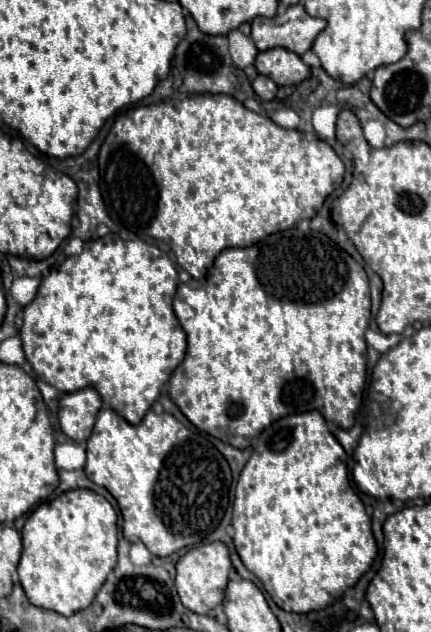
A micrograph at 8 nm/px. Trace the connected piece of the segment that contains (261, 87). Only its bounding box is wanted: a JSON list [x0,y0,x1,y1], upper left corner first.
[252,76,278,100]

